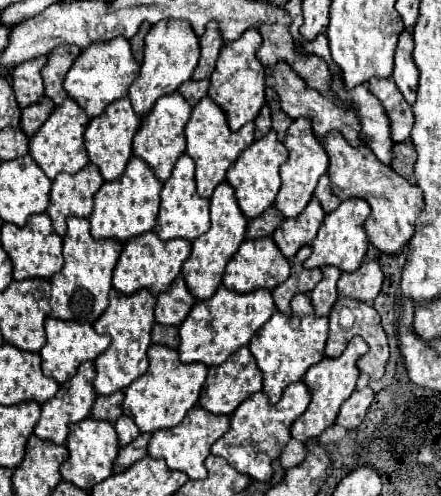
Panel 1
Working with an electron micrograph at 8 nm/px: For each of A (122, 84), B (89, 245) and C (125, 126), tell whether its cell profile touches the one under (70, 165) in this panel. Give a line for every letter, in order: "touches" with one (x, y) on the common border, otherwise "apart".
A: touches (79, 106)
B: apart
C: touches (84, 143)

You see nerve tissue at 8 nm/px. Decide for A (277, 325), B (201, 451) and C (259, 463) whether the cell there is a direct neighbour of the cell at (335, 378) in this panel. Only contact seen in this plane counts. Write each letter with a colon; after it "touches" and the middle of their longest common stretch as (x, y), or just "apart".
A: touches (311, 366)
B: apart
C: touches (306, 407)

